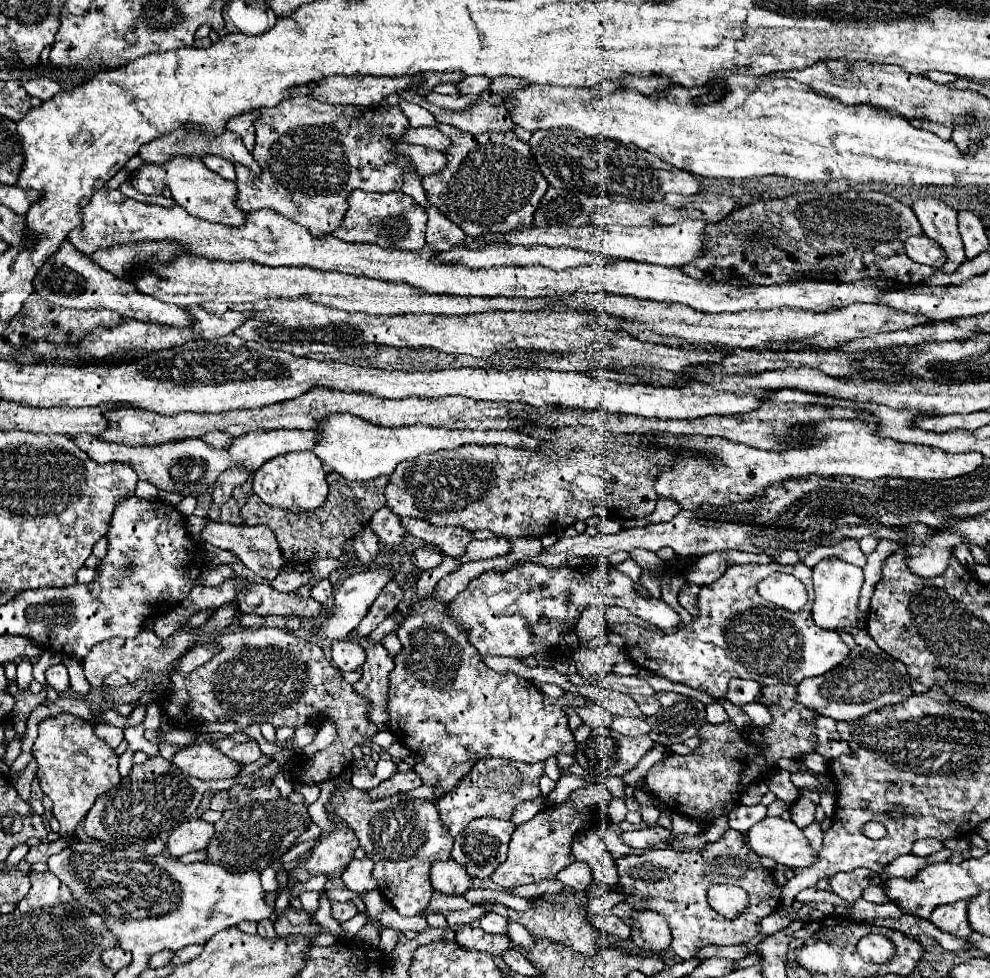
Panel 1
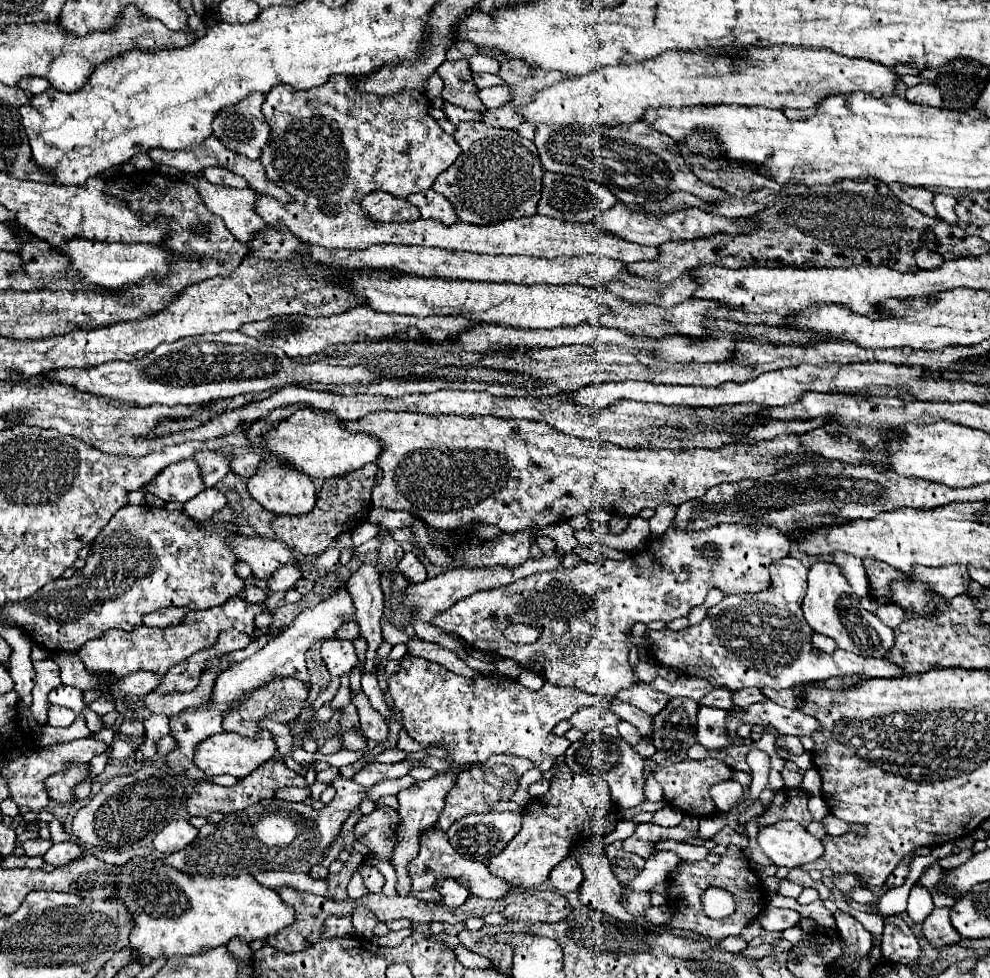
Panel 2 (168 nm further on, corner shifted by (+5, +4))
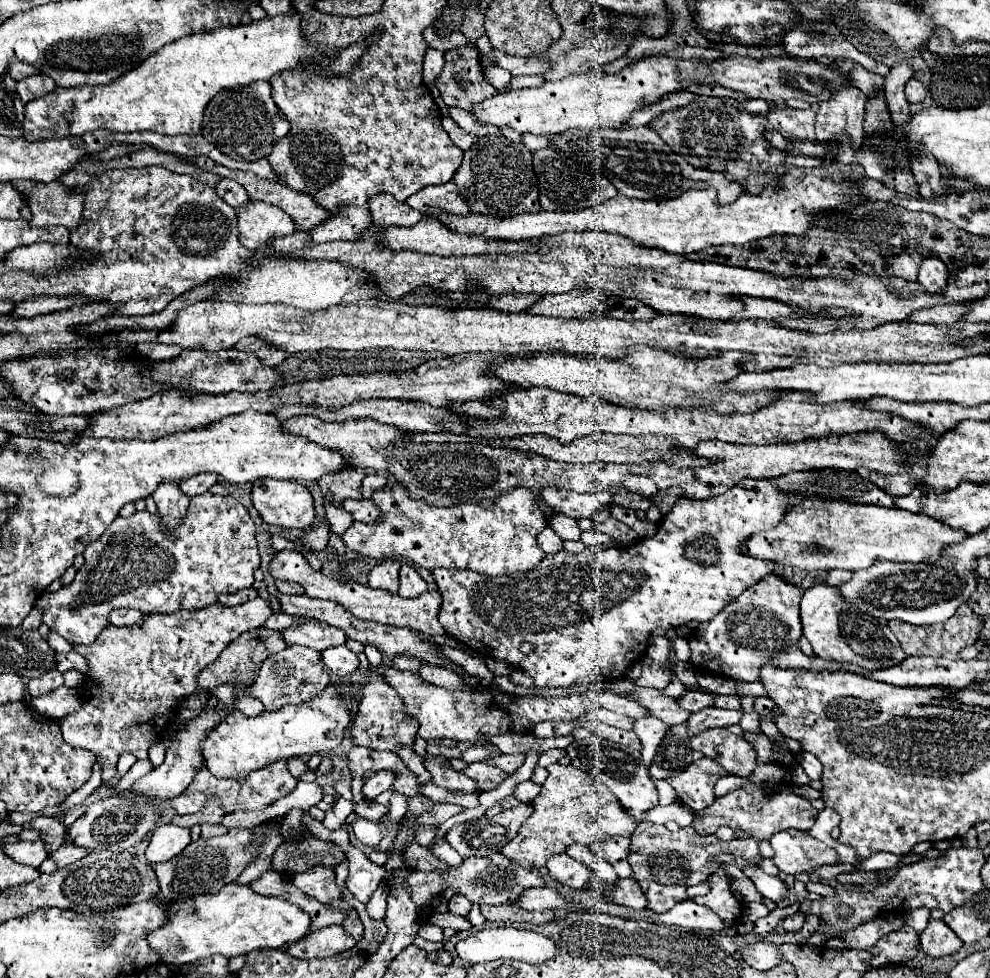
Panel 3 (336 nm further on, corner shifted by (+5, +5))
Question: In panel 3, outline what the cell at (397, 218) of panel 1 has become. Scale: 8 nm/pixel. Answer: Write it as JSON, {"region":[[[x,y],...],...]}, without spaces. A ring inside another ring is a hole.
{"region":[[[375,195],[369,199],[369,211],[371,219],[375,225],[387,227],[387,225],[397,225],[397,227],[413,227],[423,219],[421,213],[411,209],[407,203],[397,201],[391,195]]]}

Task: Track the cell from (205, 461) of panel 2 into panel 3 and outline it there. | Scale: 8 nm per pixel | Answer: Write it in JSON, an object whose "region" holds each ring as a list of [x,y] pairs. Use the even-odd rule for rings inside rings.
{"region":[[[201,473],[197,477],[191,477],[187,481],[181,481],[179,483],[179,489],[187,495],[187,497],[193,497],[193,495],[199,495],[199,493],[205,493],[209,491],[211,485],[215,485],[217,481],[217,475],[215,473]]]}

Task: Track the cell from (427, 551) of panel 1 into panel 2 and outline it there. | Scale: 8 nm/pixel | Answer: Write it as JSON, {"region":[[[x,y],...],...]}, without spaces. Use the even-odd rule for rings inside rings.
{"region":[[[405,552],[397,568],[399,568],[399,572],[401,572],[403,576],[407,576],[407,580],[411,580],[413,584],[425,582],[425,580],[427,580],[425,564],[423,564],[413,552]]]}

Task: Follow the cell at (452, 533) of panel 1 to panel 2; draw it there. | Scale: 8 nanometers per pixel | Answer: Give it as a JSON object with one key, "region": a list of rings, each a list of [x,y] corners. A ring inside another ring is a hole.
{"region":[[[371,510],[369,512],[369,522],[377,522],[381,526],[387,526],[389,530],[395,528],[409,528],[409,522],[413,522],[411,514],[405,512],[393,512],[393,510]]]}

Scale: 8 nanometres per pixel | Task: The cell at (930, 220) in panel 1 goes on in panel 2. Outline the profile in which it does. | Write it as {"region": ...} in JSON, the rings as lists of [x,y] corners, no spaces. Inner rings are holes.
{"region":[[[891,186],[891,192],[905,204],[913,206],[915,210],[921,210],[923,214],[929,214],[929,218],[939,218],[933,206],[933,192],[927,188],[909,188],[909,186]]]}

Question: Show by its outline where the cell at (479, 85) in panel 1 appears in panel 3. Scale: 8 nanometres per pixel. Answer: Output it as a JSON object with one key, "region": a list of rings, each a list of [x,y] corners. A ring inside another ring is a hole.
{"region":[[[491,65],[485,69],[485,81],[489,81],[497,91],[503,91],[511,83],[511,73],[497,65]]]}

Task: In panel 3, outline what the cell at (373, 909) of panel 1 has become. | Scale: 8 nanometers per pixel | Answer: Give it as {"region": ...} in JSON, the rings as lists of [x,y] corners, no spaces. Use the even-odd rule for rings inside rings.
{"region":[[[349,847],[345,855],[349,859],[349,877],[345,881],[347,889],[357,901],[367,905],[373,889],[377,889],[377,885],[385,879],[387,871],[381,865],[375,865],[359,847]]]}

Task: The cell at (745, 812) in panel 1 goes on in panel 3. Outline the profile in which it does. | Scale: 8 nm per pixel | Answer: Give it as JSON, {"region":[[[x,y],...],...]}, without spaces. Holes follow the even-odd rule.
{"region":[[[639,823],[631,835],[631,855],[629,865],[633,869],[633,877],[641,885],[641,891],[647,895],[647,909],[655,913],[665,913],[673,909],[679,901],[687,899],[687,887],[707,881],[711,873],[715,873],[721,863],[713,861],[721,853],[733,853],[735,857],[745,857],[749,863],[759,865],[759,841],[751,839],[733,839],[721,841],[715,835],[701,837],[691,827],[683,827],[677,833],[669,831],[665,825],[655,823]]]}

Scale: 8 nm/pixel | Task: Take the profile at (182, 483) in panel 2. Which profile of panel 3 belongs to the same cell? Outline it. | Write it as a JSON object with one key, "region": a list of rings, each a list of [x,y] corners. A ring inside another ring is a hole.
{"region":[[[163,483],[153,493],[153,499],[157,503],[159,521],[161,521],[163,529],[165,531],[175,529],[181,523],[181,519],[185,517],[185,513],[187,513],[189,497],[181,493],[181,489],[179,489],[177,483]]]}

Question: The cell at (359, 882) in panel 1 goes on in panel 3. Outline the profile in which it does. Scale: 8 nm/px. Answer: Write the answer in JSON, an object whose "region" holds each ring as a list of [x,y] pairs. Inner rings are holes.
{"region":[[[381,883],[377,887],[377,891],[373,893],[369,905],[367,905],[367,913],[371,919],[375,921],[383,921],[385,919],[385,909],[387,909],[387,895],[389,895],[389,889],[385,883]]]}

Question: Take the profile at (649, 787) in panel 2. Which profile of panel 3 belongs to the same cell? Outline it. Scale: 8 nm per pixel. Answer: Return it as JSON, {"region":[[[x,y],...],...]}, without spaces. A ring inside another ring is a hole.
{"region":[[[641,717],[635,721],[635,727],[633,731],[637,733],[637,737],[641,739],[641,755],[643,755],[643,763],[649,767],[651,765],[651,759],[661,743],[661,739],[665,737],[667,733],[667,725],[663,721],[659,721],[657,717]]]}

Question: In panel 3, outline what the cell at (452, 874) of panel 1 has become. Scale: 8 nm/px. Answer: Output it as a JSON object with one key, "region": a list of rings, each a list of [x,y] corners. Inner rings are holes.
{"region":[[[453,895],[451,901],[449,901],[449,911],[451,911],[453,915],[463,915],[463,917],[467,917],[469,911],[471,911],[471,903],[465,901],[465,897]]]}

